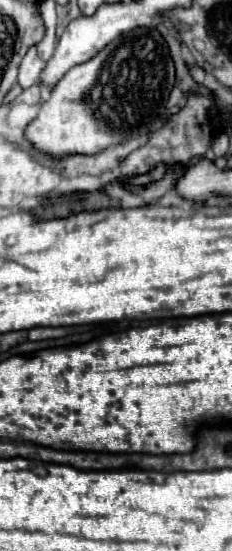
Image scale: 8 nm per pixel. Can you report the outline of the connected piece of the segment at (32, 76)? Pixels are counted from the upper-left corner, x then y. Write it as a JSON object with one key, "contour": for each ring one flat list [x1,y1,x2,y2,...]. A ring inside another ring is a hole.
{"contour":[[31,47,31,49,27,51,27,55,23,57,21,65,19,65,19,79,17,79,17,83,19,83,23,89,35,85,35,83,39,81,39,73,43,71,43,67,45,67,45,63,37,57,35,47]]}

